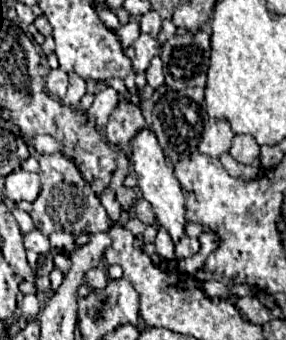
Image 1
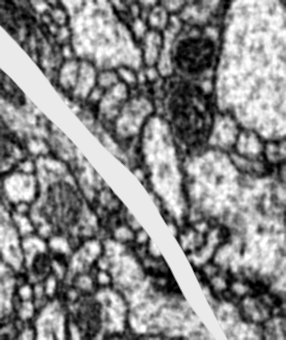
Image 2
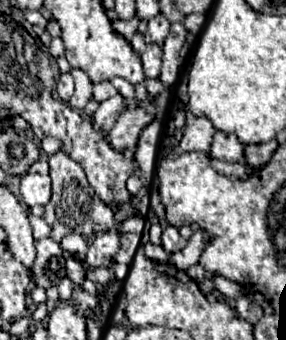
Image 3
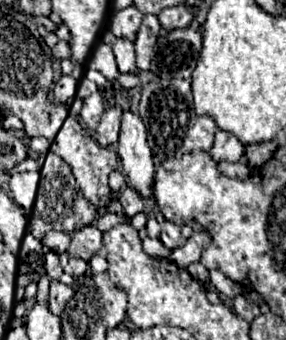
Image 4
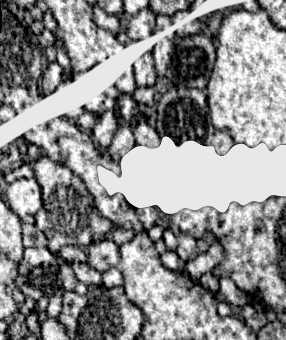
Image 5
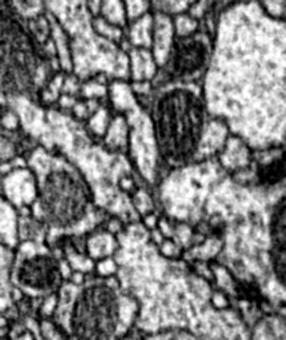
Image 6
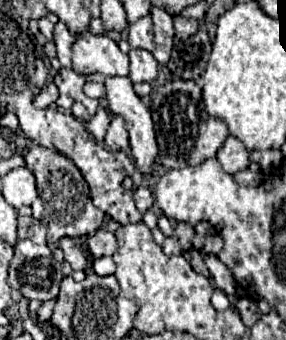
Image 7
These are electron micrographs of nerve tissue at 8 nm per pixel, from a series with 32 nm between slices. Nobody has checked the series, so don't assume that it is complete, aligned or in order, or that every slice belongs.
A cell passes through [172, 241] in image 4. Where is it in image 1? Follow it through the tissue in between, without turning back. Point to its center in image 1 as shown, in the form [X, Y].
[187, 248]

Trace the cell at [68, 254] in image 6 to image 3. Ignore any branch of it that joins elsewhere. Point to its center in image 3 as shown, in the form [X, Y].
[96, 275]

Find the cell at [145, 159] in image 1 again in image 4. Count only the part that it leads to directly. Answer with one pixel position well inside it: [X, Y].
[138, 159]

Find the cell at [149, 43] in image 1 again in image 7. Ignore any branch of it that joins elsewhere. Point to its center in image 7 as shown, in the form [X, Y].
[144, 67]

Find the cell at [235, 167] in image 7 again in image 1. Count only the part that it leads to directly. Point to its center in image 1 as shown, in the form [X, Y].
[244, 149]

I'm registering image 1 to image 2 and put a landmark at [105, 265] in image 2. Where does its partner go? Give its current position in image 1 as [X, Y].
[116, 257]

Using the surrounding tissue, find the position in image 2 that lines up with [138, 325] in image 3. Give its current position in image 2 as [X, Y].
[139, 336]

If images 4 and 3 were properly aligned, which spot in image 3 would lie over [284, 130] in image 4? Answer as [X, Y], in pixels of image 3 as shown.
[283, 132]

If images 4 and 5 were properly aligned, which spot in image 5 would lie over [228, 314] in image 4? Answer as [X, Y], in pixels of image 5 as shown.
[238, 324]

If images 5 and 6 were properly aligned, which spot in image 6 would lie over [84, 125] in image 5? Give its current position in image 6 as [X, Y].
[79, 114]

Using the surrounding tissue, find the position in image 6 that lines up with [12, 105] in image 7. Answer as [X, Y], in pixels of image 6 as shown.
[12, 105]

